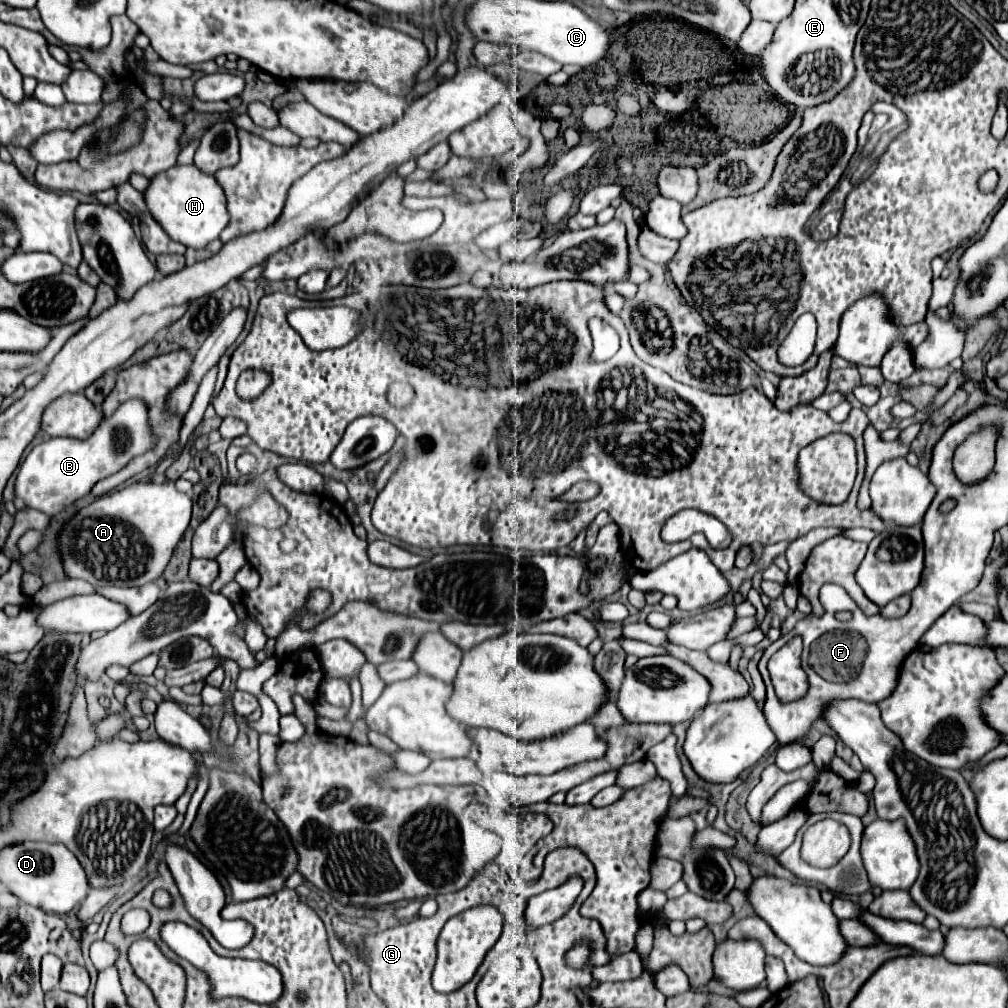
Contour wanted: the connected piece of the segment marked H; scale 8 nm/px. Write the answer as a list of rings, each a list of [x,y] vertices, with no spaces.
[[[174,165],[168,171],[152,177],[150,187],[144,191],[144,201],[164,231],[168,231],[168,235],[178,243],[192,249],[204,249],[208,243],[218,239],[230,219],[226,195],[216,177],[200,171],[196,165]]]

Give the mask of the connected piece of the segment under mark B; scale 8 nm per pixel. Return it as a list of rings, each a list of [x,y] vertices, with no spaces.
[[[140,399],[122,403],[112,417],[104,417],[92,437],[78,441],[70,437],[54,437],[36,445],[18,467],[14,495],[30,509],[38,509],[48,517],[58,515],[64,507],[82,499],[104,477],[120,471],[132,457],[152,447],[152,435],[146,425],[146,405]]]

